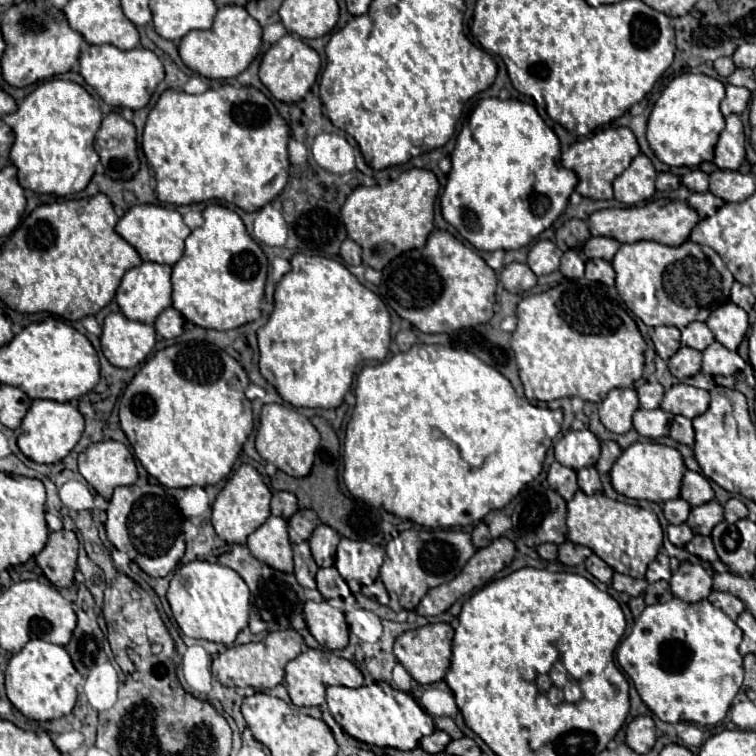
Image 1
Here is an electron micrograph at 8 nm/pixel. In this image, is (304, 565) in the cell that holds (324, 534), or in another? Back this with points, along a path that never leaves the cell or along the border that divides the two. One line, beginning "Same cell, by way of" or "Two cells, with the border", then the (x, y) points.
Two cells, with the border (307, 543), (307, 545), (309, 546), (310, 554), (312, 554), (315, 563), (320, 568)

